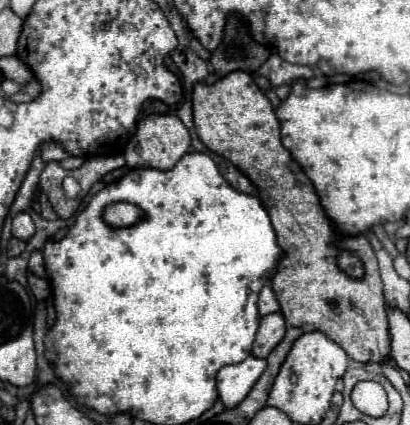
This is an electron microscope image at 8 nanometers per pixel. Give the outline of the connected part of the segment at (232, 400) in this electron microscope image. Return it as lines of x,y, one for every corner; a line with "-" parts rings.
249,356
243,362
223,366
217,372
217,390
219,390
219,398
225,404
225,408
237,406
249,394
253,384
263,374
265,366
267,366
265,360

